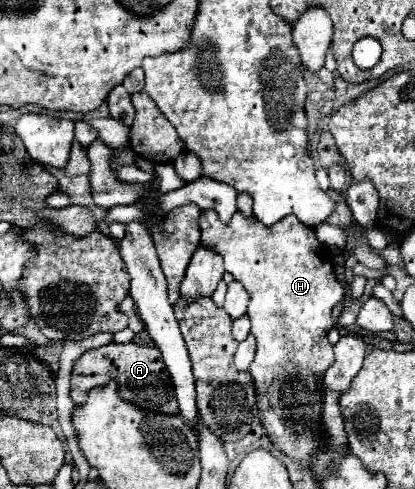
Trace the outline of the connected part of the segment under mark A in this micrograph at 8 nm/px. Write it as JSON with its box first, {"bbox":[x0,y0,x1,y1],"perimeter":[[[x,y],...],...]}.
{"bbox":[71,343,179,415],"perimeter":[[[109,343],[105,347],[85,351],[75,363],[71,371],[71,399],[75,405],[85,405],[87,393],[95,387],[103,387],[109,381],[117,381],[119,397],[129,401],[145,411],[179,415],[179,403],[175,399],[173,381],[169,371],[165,369],[161,351],[157,347],[143,347],[135,343]]]}

